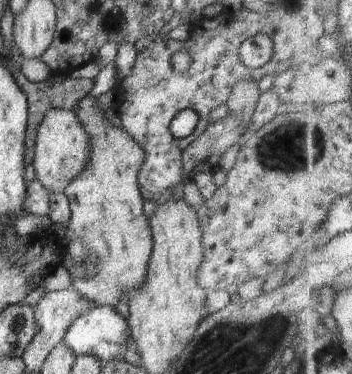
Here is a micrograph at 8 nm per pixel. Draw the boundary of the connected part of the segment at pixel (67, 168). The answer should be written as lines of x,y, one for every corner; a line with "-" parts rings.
50,108
37,127
35,142
33,166
36,179
50,193
62,193
86,165
89,156
86,130
72,110

